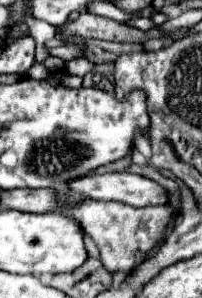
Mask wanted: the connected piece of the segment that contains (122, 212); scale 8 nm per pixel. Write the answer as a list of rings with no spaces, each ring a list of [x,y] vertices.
[[[86,198],[82,206],[74,206],[74,210],[62,210],[62,214],[70,214],[82,230],[98,244],[100,258],[110,272],[124,272],[130,274],[150,252],[158,248],[164,240],[166,226],[172,218],[170,206],[146,206],[146,208],[132,208],[120,202],[100,202]]]

